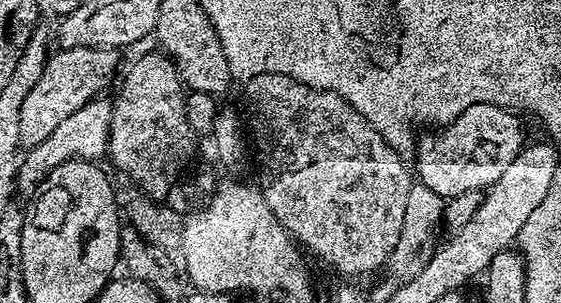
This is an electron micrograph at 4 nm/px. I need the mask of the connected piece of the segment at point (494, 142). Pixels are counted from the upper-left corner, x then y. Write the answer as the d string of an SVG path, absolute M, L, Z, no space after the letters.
M492 102L473 104L438 132L424 134L417 142L417 178L443 200L499 182L525 145L523 126L515 112Z

